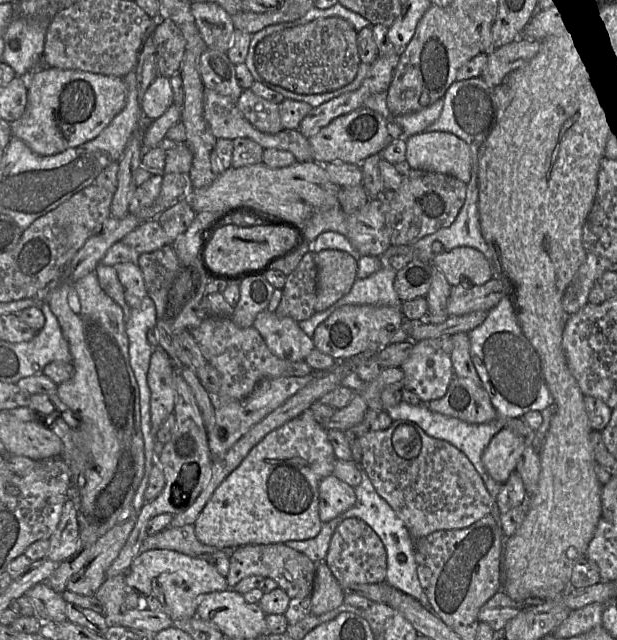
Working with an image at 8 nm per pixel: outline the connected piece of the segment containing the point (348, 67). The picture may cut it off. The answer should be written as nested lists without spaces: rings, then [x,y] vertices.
[[[336,16],[284,29],[264,38],[255,49],[255,67],[264,79],[303,95],[323,94],[350,84],[360,63],[357,31],[350,22]]]

